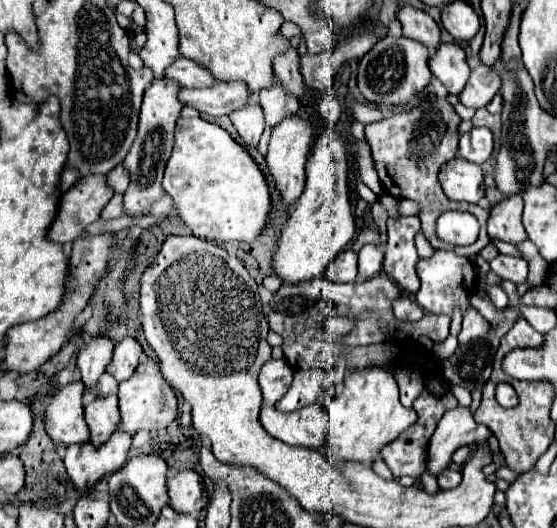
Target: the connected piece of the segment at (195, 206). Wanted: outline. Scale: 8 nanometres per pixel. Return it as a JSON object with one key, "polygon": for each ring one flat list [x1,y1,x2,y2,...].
{"polygon":[[180,118,176,122,174,152,166,164,162,188,172,196,176,212,192,228,192,234,198,238,208,238,210,242,218,242,218,244,258,240,264,228,268,226,270,214,274,210,268,182,256,160,224,128,206,122,202,118]]}

